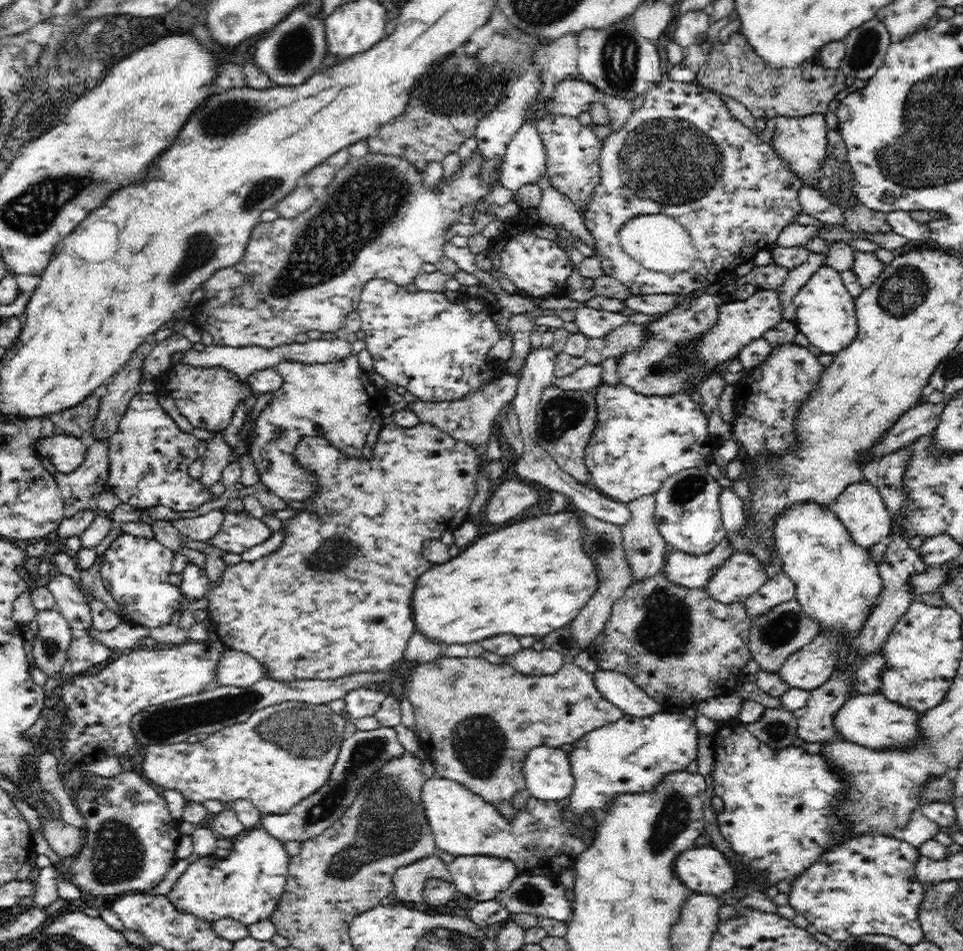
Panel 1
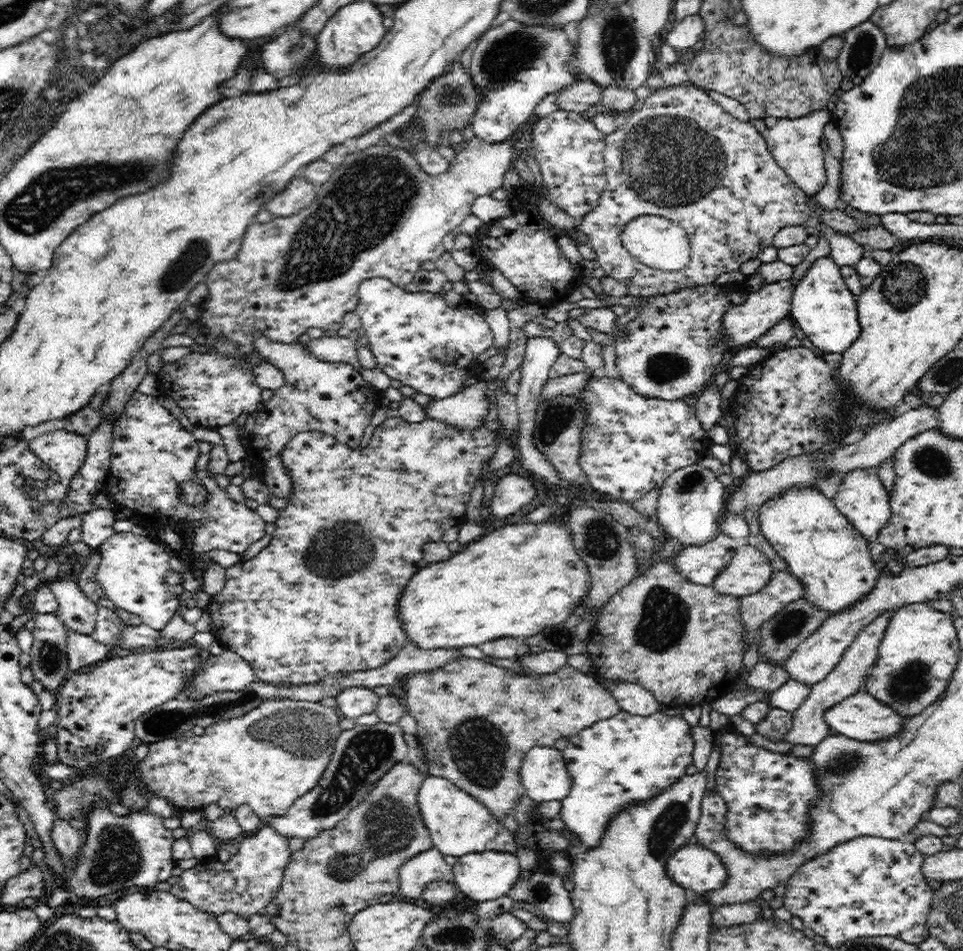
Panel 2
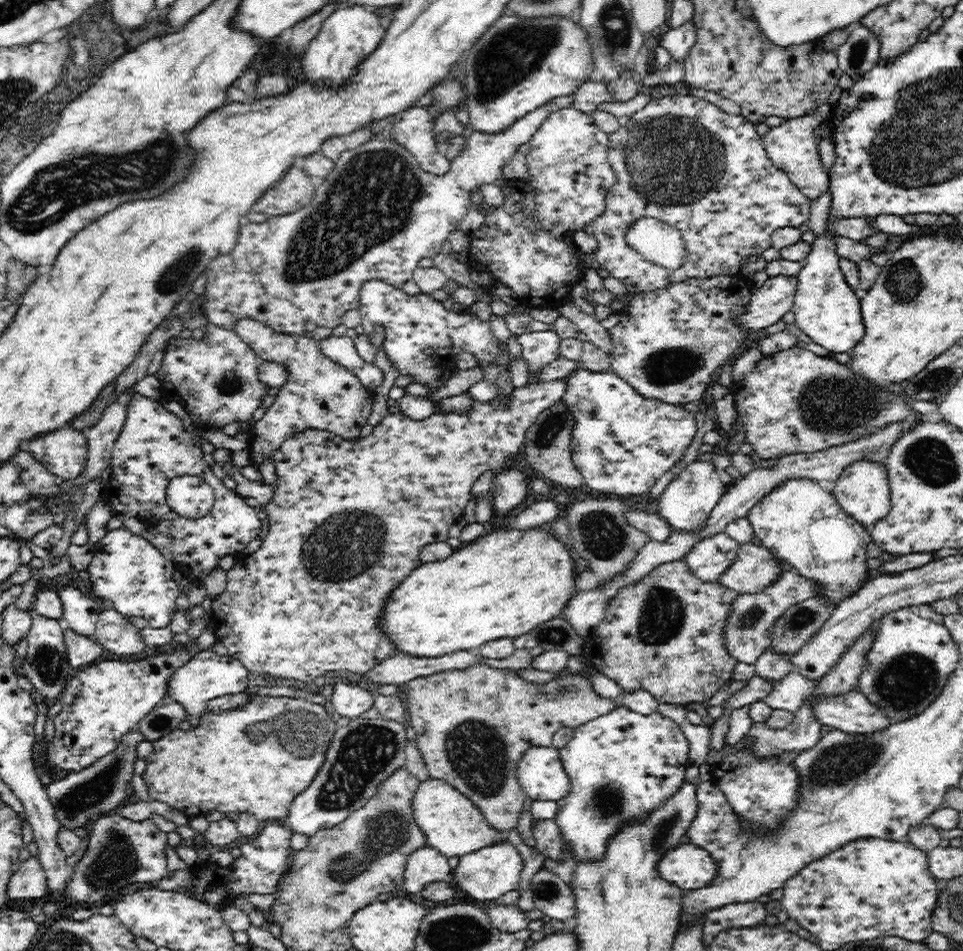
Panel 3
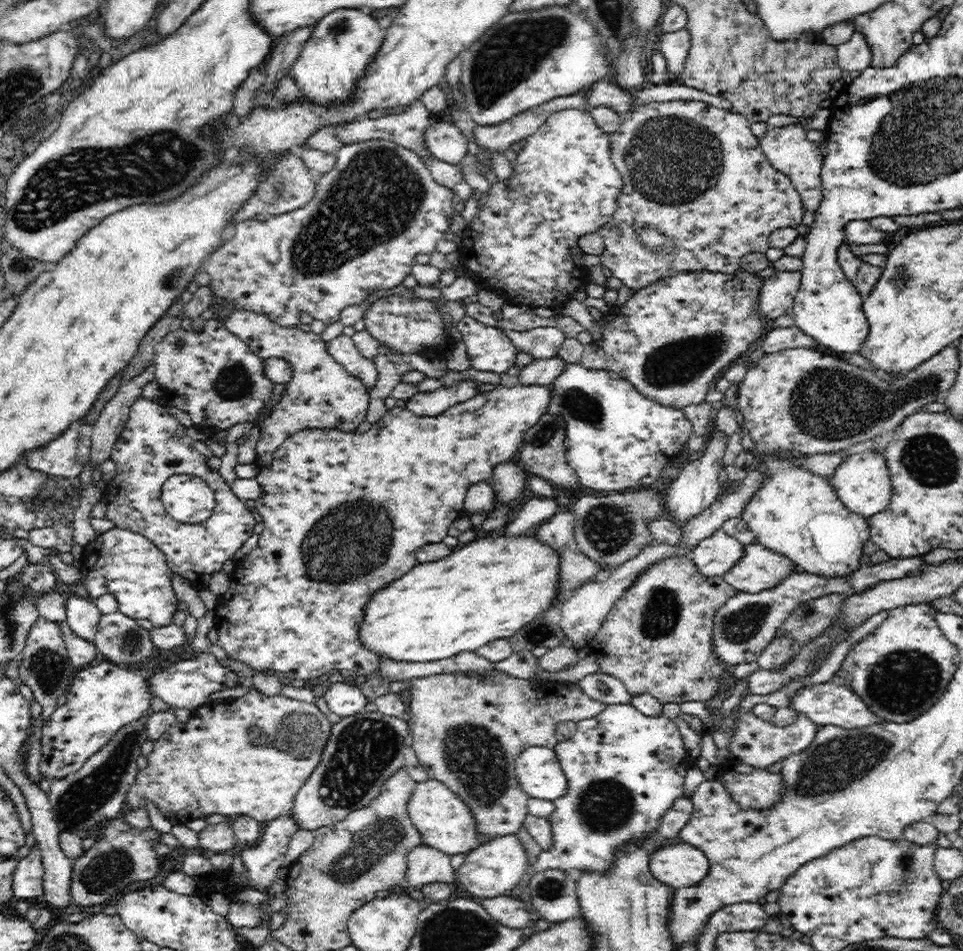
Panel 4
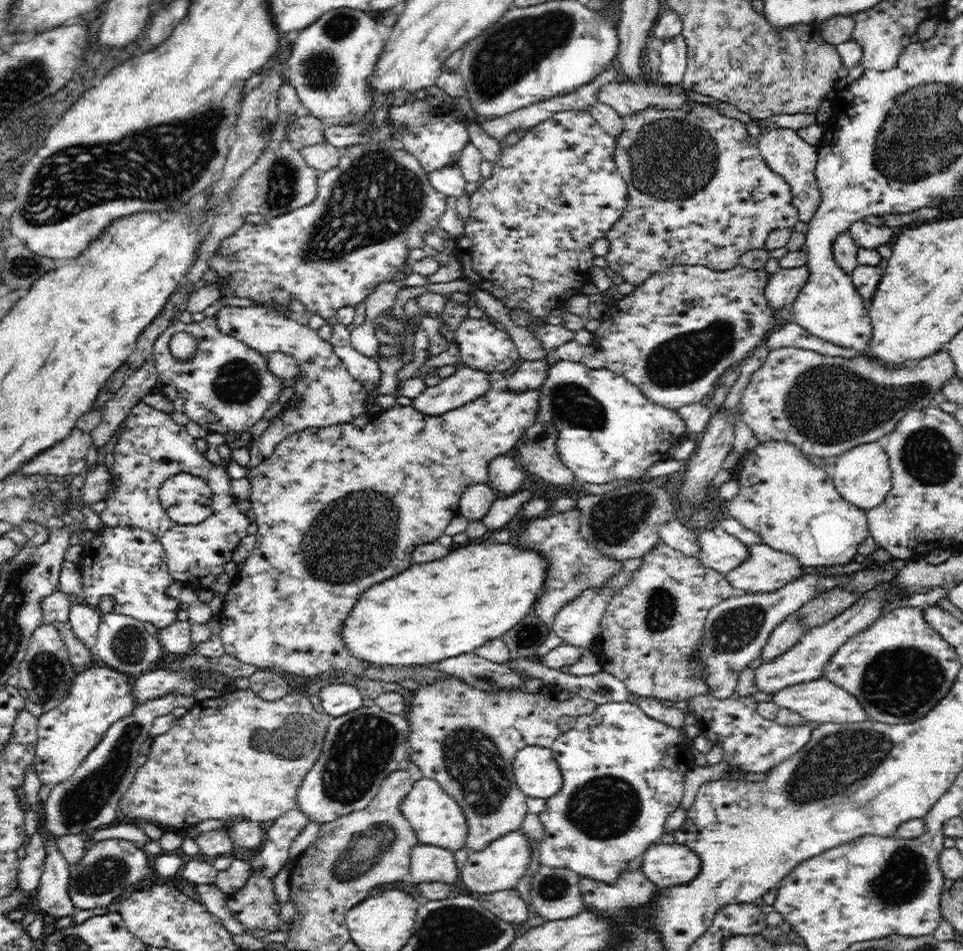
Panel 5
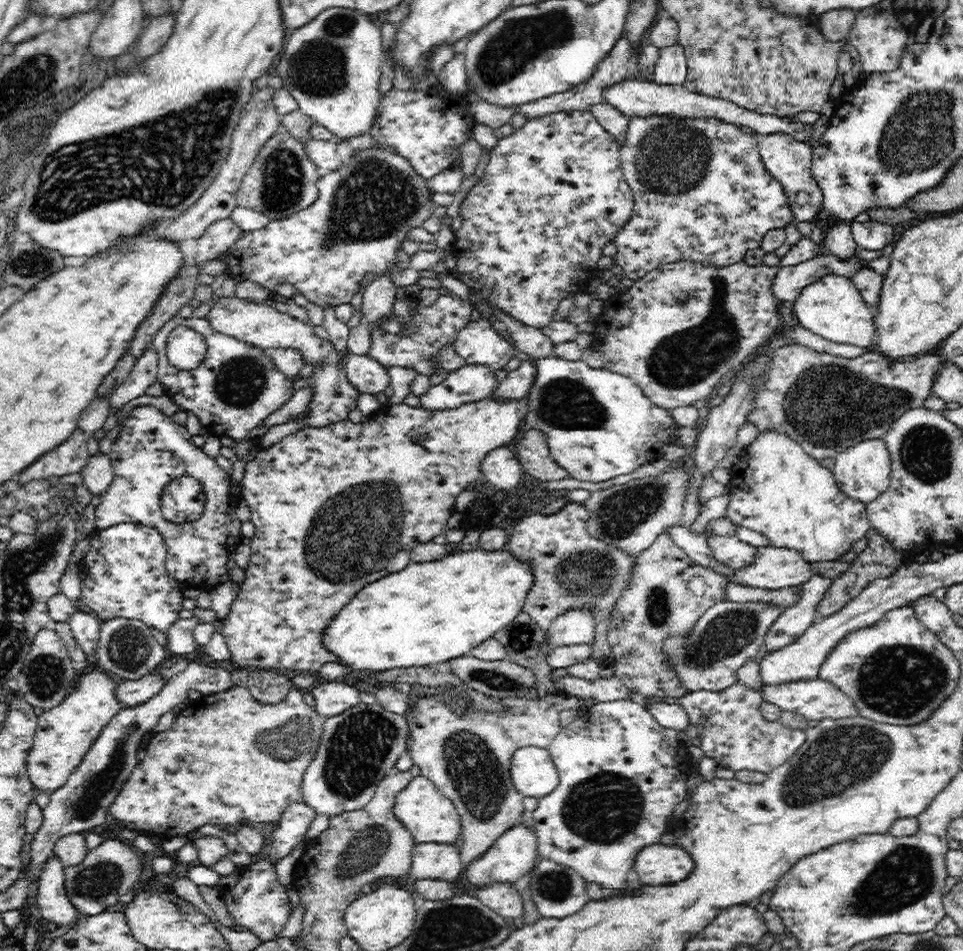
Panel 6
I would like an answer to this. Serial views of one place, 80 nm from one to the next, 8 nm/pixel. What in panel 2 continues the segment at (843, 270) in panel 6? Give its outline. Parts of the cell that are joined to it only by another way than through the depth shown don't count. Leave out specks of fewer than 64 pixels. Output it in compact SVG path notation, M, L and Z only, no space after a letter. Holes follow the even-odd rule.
M789 280L770 282L770 284L764 284L756 292L750 292L744 304L732 307L724 318L724 329L728 329L732 343L735 343L737 347L740 344L756 342L759 336L776 326L783 318L790 316L793 292L794 284L791 284Z

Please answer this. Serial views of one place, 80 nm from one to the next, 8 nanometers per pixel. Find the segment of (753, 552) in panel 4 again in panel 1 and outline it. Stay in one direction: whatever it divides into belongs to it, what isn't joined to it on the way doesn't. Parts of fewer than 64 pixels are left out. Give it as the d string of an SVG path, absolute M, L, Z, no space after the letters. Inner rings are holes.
M750 550L733 552L712 574L705 586L714 600L722 604L743 602L754 594L767 580L763 561Z

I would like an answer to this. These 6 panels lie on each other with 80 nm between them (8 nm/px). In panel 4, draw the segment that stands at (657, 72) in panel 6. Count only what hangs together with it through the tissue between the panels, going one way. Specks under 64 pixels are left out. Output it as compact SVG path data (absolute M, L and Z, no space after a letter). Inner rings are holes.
M680 30L661 34L656 45L664 55L667 71L677 76L681 74L684 63L690 50L691 40L688 30Z

